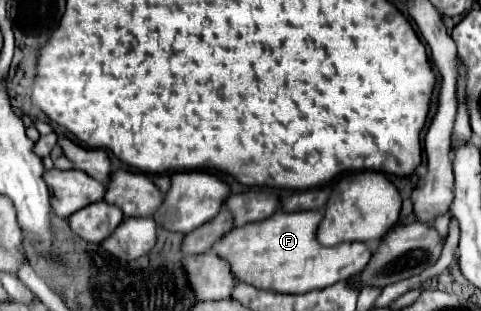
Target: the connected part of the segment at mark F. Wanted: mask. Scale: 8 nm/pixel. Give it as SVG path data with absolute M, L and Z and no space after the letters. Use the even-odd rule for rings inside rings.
M276 212L262 222L232 228L232 232L222 236L212 250L230 264L238 282L246 282L254 288L294 294L326 288L358 274L364 264L368 264L370 248L364 242L342 242L332 248L322 246L316 240L320 220L320 212Z

